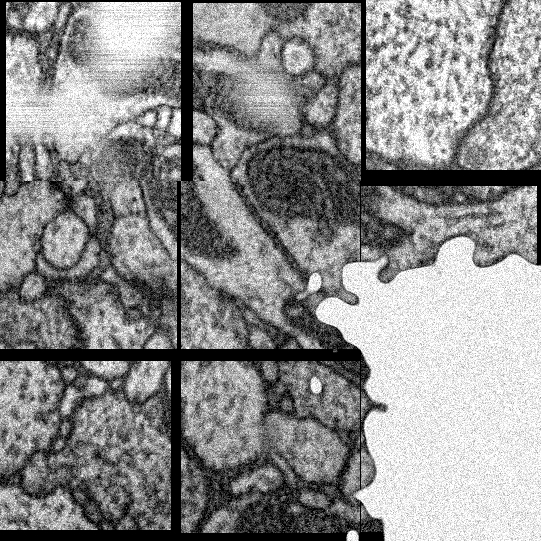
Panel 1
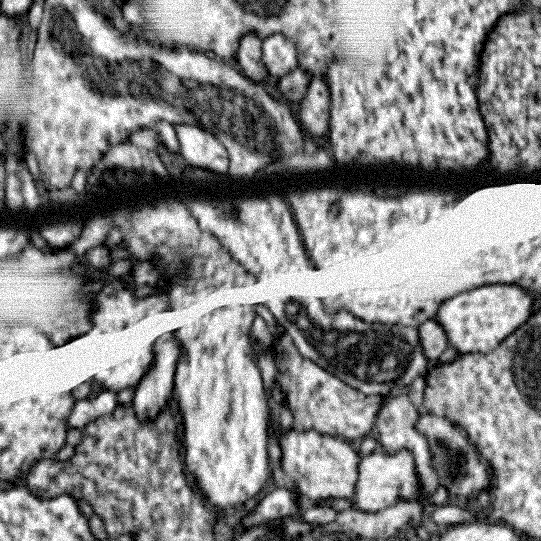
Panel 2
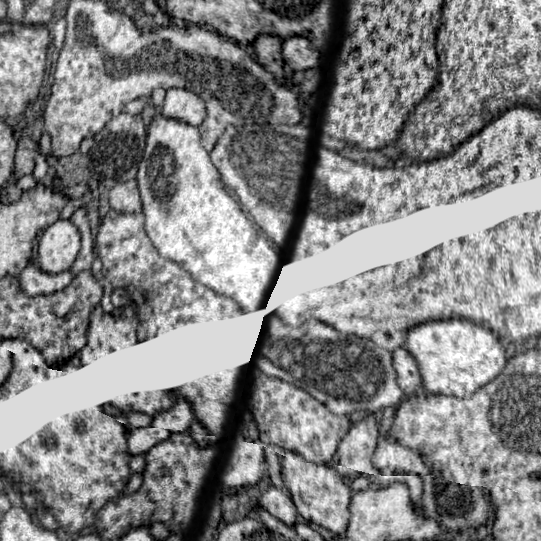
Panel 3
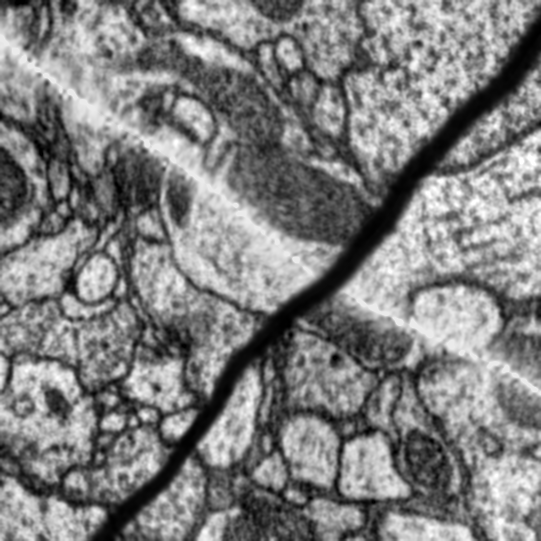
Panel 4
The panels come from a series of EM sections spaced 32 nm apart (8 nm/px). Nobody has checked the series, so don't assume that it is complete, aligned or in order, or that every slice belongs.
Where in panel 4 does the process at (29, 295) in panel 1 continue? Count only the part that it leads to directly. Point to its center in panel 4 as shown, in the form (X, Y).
(72, 309)

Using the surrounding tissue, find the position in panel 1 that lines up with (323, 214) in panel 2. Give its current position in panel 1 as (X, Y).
(313, 240)

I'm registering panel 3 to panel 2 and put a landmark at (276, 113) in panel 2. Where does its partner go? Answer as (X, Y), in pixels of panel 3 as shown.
(277, 93)

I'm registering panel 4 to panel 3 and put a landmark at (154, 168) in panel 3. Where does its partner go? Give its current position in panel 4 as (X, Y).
(173, 192)

